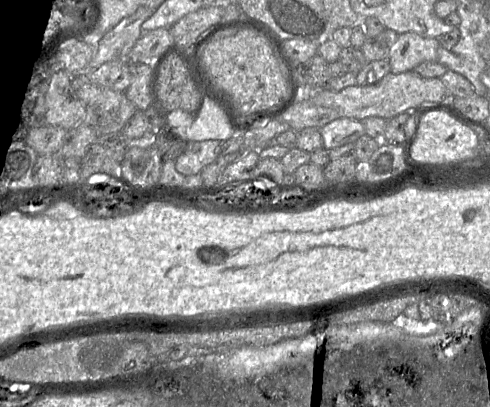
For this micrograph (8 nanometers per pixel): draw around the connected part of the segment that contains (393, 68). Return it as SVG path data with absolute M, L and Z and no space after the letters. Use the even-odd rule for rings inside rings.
M414 32L399 34L388 57L390 72L409 72L423 62L437 62L439 46L436 38L422 37Z

